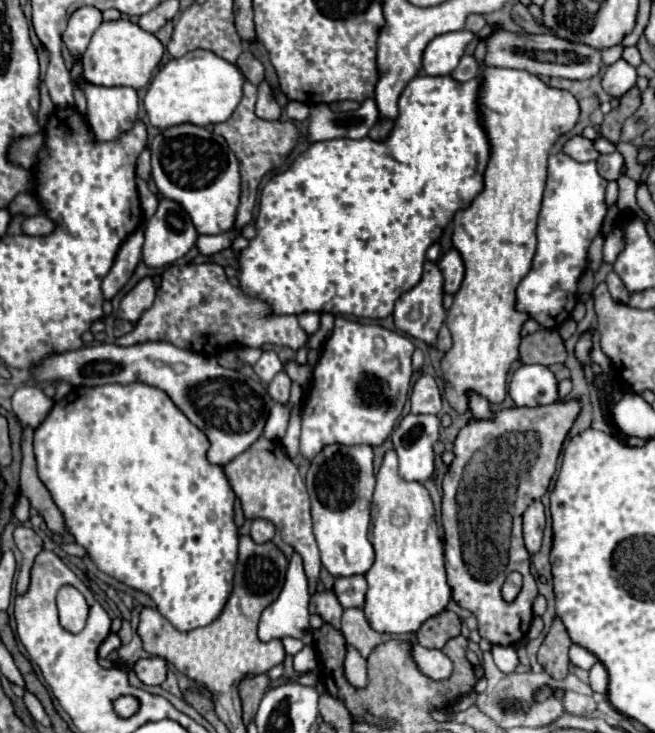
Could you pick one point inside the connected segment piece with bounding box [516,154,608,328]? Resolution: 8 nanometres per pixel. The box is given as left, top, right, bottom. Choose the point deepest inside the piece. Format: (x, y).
(573, 208)

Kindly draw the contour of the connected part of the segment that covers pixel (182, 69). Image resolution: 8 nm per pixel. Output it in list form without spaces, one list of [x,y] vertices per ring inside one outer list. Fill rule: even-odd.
[[[192,50],[192,52],[184,54],[182,58],[172,58],[158,70],[158,74],[152,78],[148,92],[144,96],[144,110],[148,114],[150,124],[156,128],[170,128],[176,124],[186,124],[186,122],[196,124],[196,126],[212,126],[212,124],[224,122],[224,120],[228,120],[228,116],[232,116],[234,108],[242,100],[242,82],[244,82],[244,76],[234,64],[228,64],[214,52]]]

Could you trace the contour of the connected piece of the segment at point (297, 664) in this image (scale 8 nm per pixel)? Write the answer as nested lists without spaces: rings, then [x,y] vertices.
[[[304,646],[296,656],[294,656],[294,670],[296,672],[310,672],[318,666],[318,656],[312,646]]]

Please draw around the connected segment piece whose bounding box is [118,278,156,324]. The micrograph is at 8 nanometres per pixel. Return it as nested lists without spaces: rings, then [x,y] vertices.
[[[144,278],[140,280],[120,302],[120,310],[118,310],[118,318],[128,320],[128,322],[136,322],[140,318],[140,314],[144,310],[148,310],[152,306],[156,298],[156,288],[152,284],[152,278]]]

